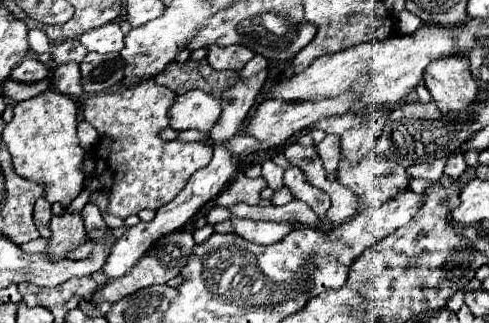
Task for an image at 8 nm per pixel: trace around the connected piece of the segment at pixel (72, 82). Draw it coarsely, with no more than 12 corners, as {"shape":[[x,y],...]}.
{"shape":[[78,63],[52,83],[98,131],[108,213],[160,209],[212,147],[164,141],[176,93],[144,79],[86,95]]}

